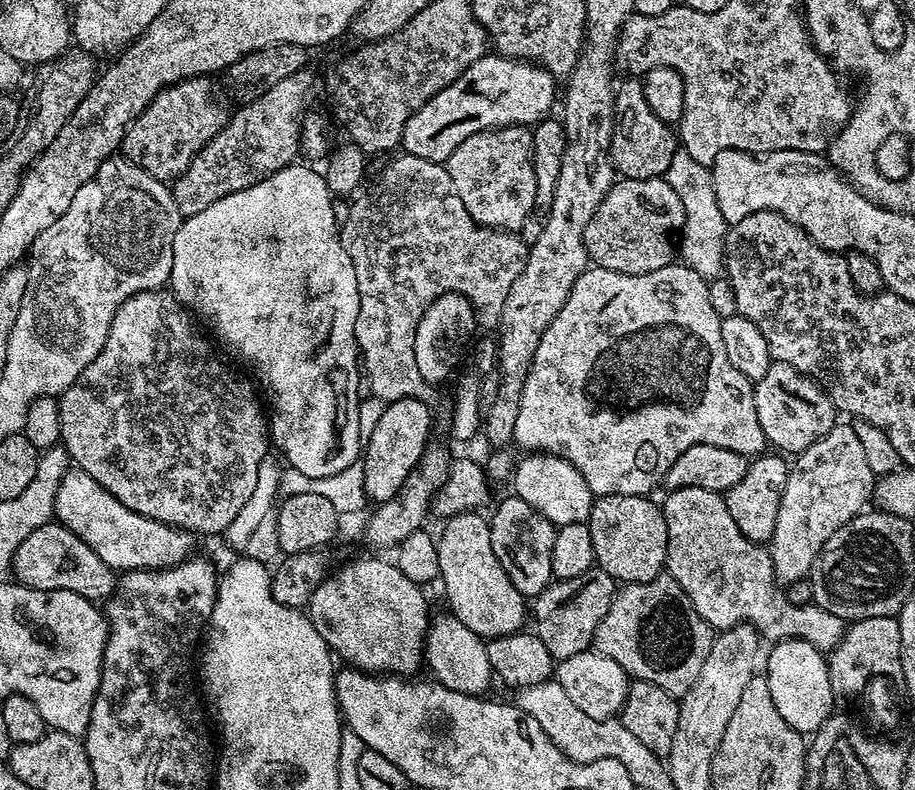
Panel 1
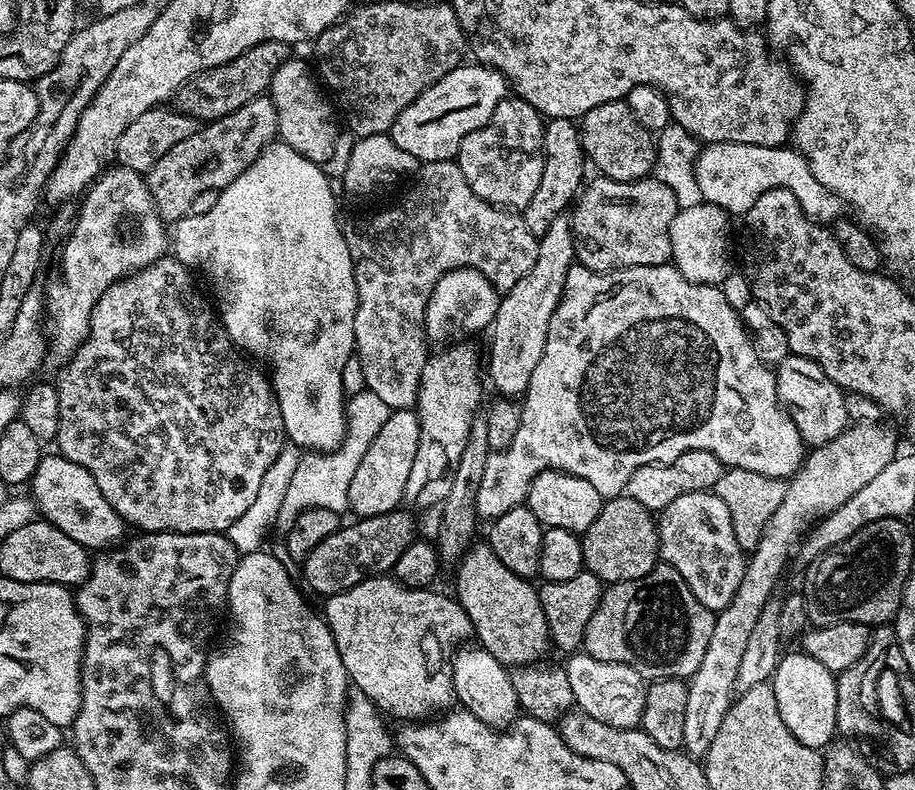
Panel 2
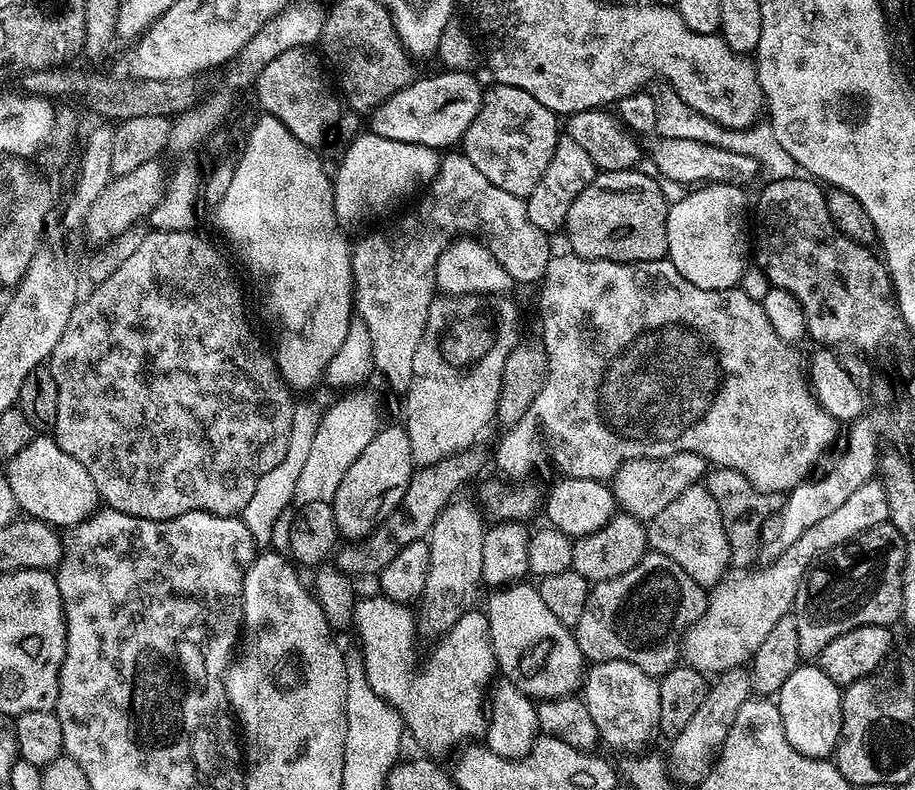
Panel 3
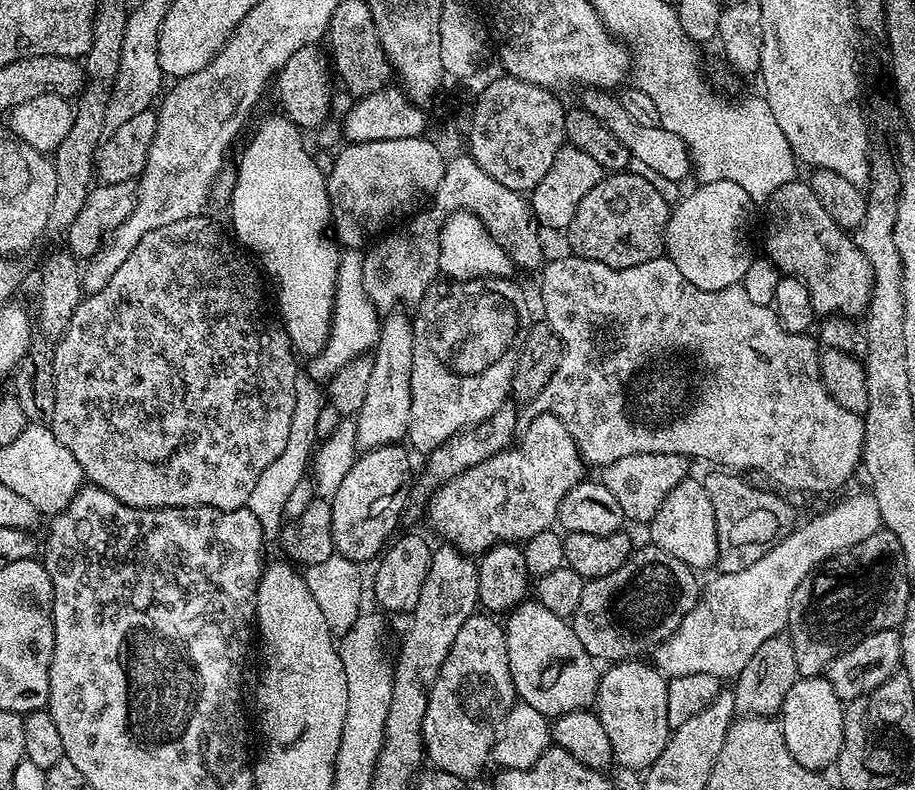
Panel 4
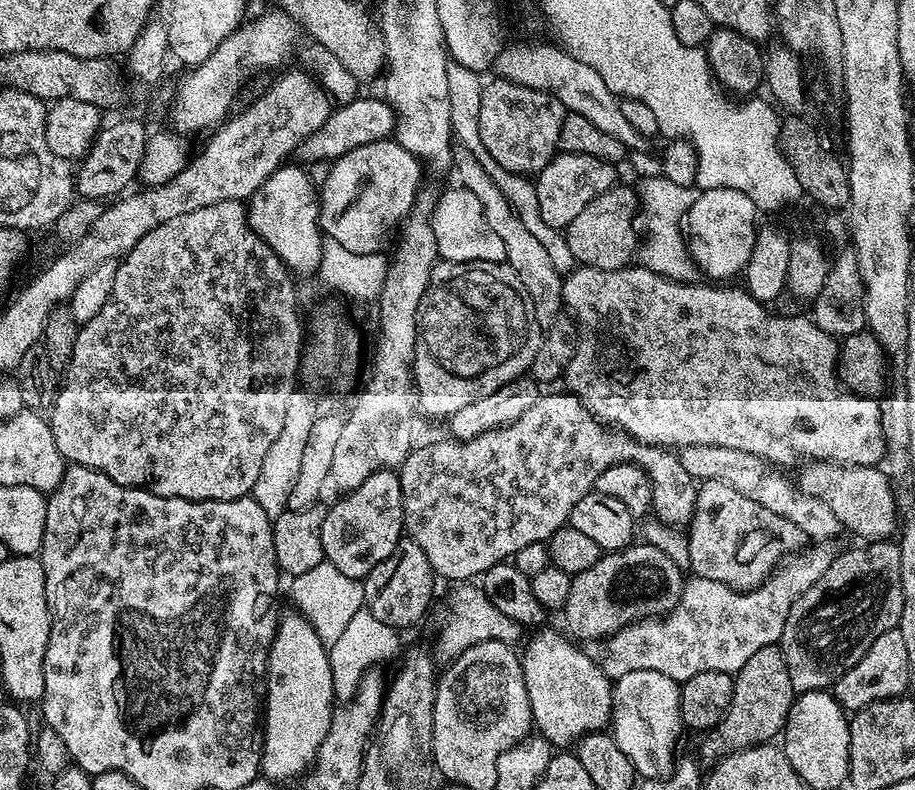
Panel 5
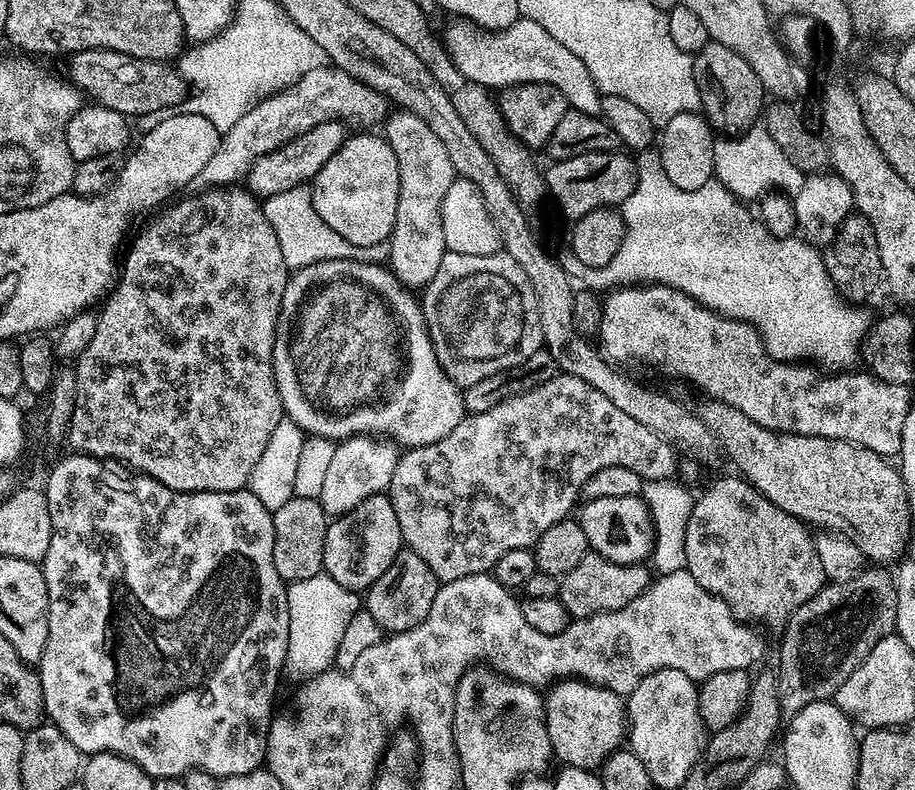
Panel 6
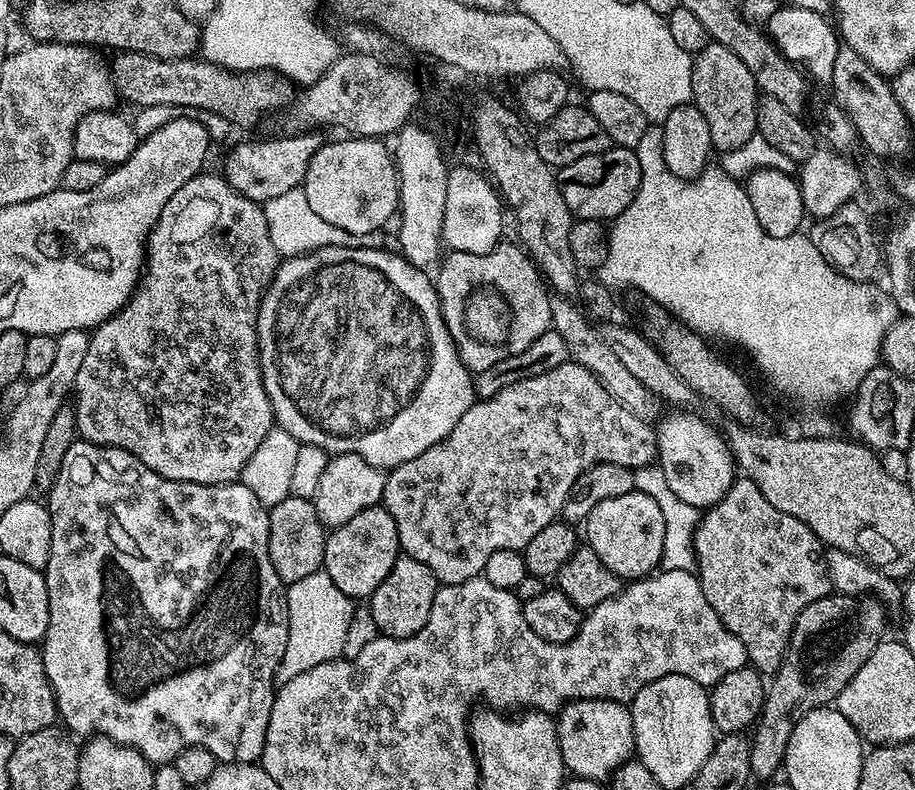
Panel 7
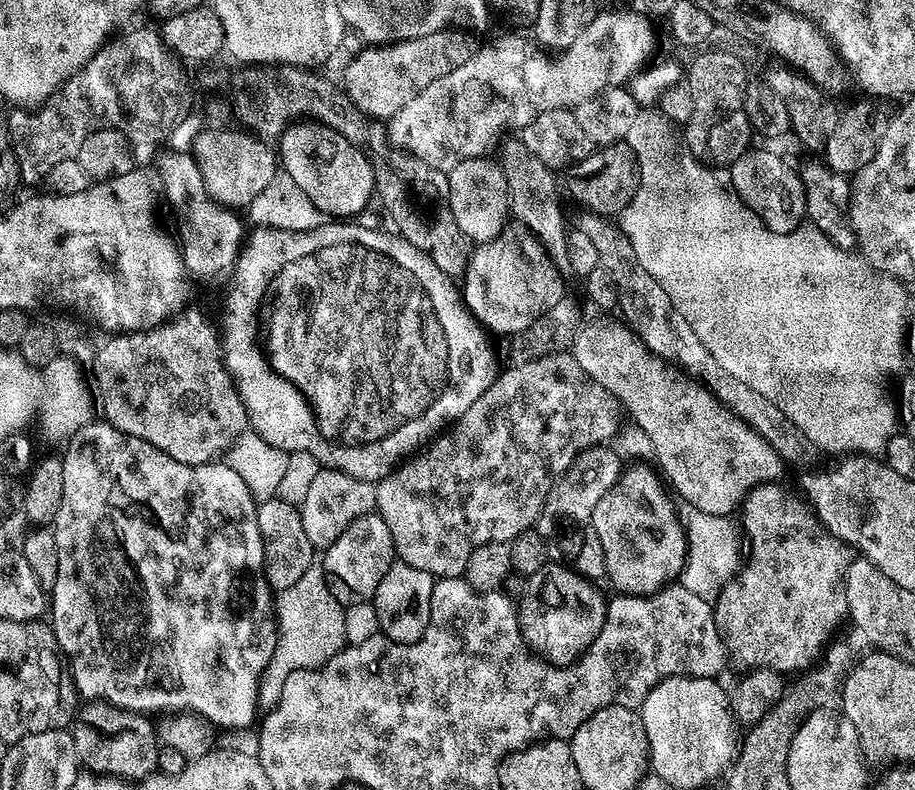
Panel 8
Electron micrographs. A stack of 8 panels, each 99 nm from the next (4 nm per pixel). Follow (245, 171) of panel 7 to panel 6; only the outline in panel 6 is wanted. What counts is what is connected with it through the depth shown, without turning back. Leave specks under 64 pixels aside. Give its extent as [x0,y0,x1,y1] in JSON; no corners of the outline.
[246,120,350,198]

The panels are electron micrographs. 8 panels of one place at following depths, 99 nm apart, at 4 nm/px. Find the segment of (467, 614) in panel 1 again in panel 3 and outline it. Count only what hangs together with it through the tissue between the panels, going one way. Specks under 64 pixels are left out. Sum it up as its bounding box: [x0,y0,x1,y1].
[488,583,586,701]

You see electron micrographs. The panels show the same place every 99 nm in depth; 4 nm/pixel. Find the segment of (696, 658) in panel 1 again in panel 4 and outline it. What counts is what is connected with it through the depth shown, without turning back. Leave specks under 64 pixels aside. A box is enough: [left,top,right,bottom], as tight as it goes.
[570,546,700,662]

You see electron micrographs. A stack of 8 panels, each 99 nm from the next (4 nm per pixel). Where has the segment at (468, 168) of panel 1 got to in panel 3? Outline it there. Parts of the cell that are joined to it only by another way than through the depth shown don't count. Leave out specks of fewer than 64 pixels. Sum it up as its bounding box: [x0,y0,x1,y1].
[462,83,562,198]

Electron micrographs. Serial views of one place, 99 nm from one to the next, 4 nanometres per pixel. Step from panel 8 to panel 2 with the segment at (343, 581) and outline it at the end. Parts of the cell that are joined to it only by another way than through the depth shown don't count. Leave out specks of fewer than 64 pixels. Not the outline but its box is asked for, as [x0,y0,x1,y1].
[348,408,420,518]

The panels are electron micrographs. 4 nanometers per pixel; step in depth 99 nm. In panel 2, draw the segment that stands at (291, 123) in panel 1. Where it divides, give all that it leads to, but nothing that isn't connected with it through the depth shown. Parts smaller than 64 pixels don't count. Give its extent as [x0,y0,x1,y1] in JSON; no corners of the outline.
[146,94,278,222]

